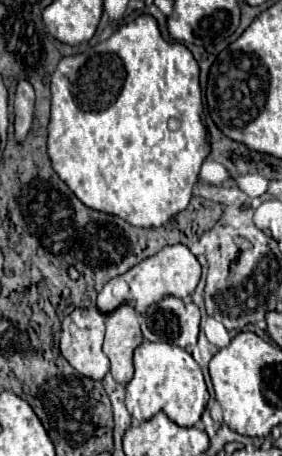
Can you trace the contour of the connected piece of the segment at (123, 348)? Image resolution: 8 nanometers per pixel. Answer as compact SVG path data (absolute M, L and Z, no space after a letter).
M121 305L105 317L107 333L103 353L111 361L111 375L117 383L129 383L133 377L133 349L143 343L137 313L131 305Z

